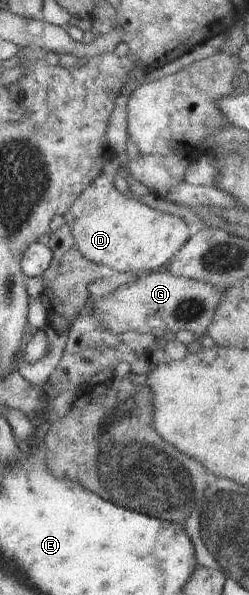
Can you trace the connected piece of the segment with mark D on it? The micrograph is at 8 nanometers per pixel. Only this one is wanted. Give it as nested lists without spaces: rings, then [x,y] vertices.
[[[115,156],[64,215],[76,247],[87,260],[110,268],[113,273],[140,275],[166,269],[195,229],[181,217],[151,209],[118,191],[113,180],[119,169],[120,161]]]

